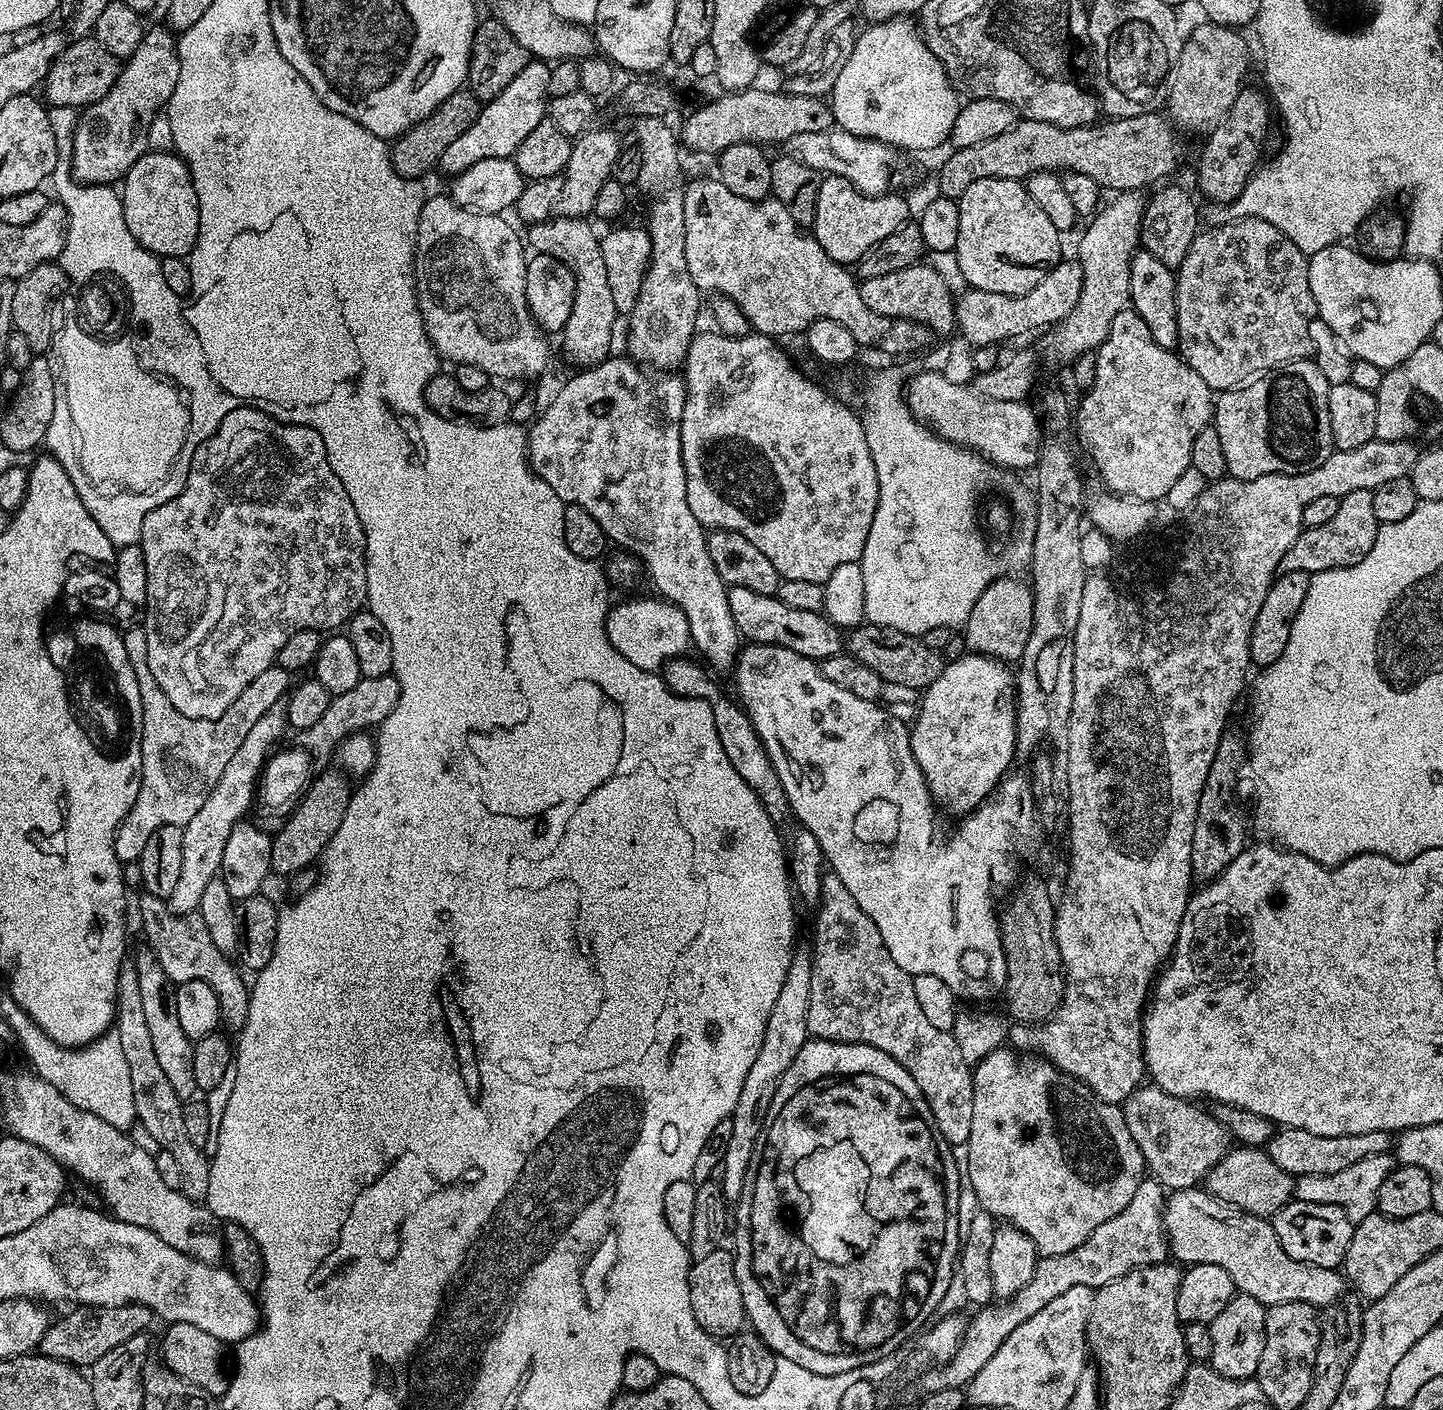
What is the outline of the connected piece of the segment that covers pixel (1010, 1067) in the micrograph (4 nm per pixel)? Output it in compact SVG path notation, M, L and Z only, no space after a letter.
M1001 1046L995 1048L990 1054L986 1054L986 1058L979 1060L972 1068L974 1119L970 1126L970 1138L967 1142L966 1183L974 1190L977 1205L983 1211L995 1216L997 1221L1007 1222L1009 1225L1015 1226L1022 1234L1026 1234L1026 1238L1030 1238L1030 1242L1034 1242L1040 1256L1070 1254L1070 1250L1082 1246L1082 1242L1086 1242L1086 1238L1090 1238L1090 1234L1094 1234L1094 1230L1098 1230L1098 1226L1102 1226L1102 1222L1114 1218L1114 1214L1122 1214L1122 1210L1126 1210L1126 1206L1130 1206L1140 1181L1146 1176L1144 1159L1138 1150L1138 1142L1134 1142L1134 1137L1130 1134L1130 1126L1126 1126L1126 1118L1121 1105L1102 1102L1102 1098L1094 1095L1081 1080L1074 1080L1061 1074L1056 1067L1043 1058L1033 1059L1036 1060L1033 1064L1019 1064L1015 1055L1017 1056L1017 1053L1011 1047Z

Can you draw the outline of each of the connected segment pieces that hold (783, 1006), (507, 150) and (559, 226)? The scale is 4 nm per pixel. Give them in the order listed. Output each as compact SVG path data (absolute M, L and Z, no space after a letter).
M797 947L792 953L792 961L786 970L786 982L782 982L782 990L778 993L778 1002L774 1002L774 1010L770 1010L770 1018L766 1018L766 1034L762 1038L762 1047L758 1050L758 1058L754 1058L746 1079L742 1081L742 1091L738 1093L738 1102L730 1117L732 1133L730 1143L726 1145L726 1175L720 1188L729 1205L740 1202L740 1195L746 1182L748 1167L756 1149L760 1132L766 1122L766 1114L770 1110L770 1102L774 1102L774 1094L778 1094L778 1082L782 1082L782 1074L790 1070L790 1062L798 1058L798 1050L809 1040L808 1011L810 1010L810 970L812 954L807 947Z
M529 59L526 66L522 66L522 74L506 86L506 90L487 101L481 107L478 118L466 134L461 134L440 155L439 171L448 172L449 177L457 176L462 170L470 170L474 162L482 162L486 158L512 158L515 157L518 146L522 146L526 134L534 130L546 118L546 109L550 99L548 87L550 86L551 67L543 60Z
M553 215L540 224L527 225L526 244L533 253L545 252L560 261L574 274L574 306L562 333L564 352L580 364L581 369L593 368L608 359L612 348L612 331L616 328L618 313L610 294L610 281L606 279L606 265L602 259L602 246L598 232L581 217Z

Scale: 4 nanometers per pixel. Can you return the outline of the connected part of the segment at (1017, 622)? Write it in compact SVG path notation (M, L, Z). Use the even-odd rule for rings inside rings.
M1011 575L1000 577L982 590L982 598L974 602L970 618L962 626L965 646L969 653L978 656L992 656L1005 662L1019 661L1026 650L1026 641L1030 639L1030 630L1034 622L1034 598L1027 583L1012 580Z

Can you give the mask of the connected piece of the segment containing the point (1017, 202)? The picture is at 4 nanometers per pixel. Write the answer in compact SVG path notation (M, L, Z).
M978 178L960 195L958 201L958 242L954 259L960 267L960 276L968 288L986 290L990 294L1024 296L1026 290L1034 290L1038 282L1055 264L1060 263L1062 234L1046 218L1046 213L1030 198L1025 185L1010 178Z

